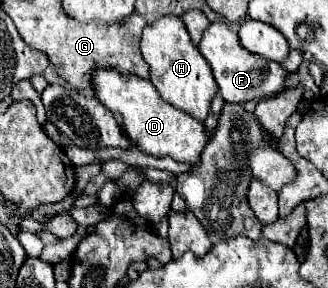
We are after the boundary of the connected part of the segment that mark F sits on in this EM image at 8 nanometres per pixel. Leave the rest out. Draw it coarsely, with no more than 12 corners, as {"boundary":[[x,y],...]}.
{"boundary":[[213,21],[197,49],[219,93],[247,103],[283,89],[287,71]]}

